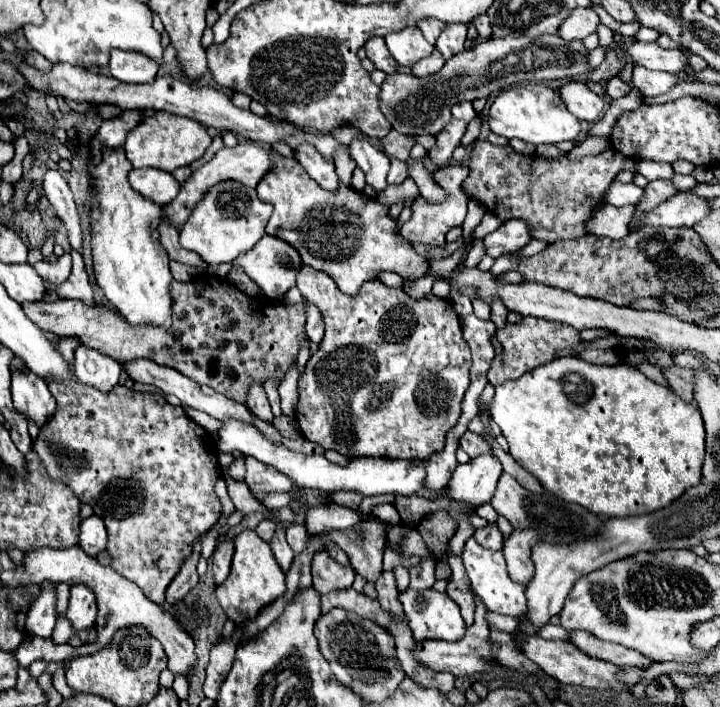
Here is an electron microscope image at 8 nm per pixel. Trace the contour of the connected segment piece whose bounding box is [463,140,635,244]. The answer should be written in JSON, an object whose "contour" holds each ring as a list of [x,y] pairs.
{"contour":[[[477,140],[469,152],[469,176],[463,182],[463,190],[479,200],[487,210],[495,212],[501,220],[509,218],[521,218],[527,224],[531,224],[533,238],[545,240],[545,242],[557,242],[563,238],[579,238],[585,236],[585,222],[591,218],[593,210],[601,204],[601,196],[611,186],[615,176],[623,170],[635,172],[635,160],[625,158],[621,152],[605,150],[599,156],[587,156],[579,162],[569,162],[565,158],[561,160],[547,160],[539,156],[523,156],[517,154],[511,146],[493,146],[487,140]]]}

